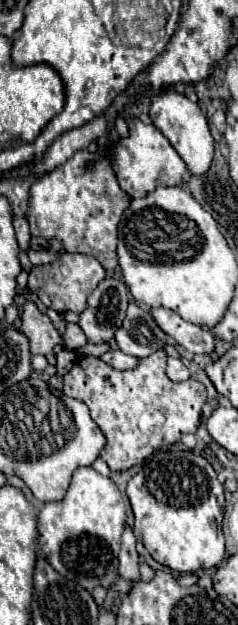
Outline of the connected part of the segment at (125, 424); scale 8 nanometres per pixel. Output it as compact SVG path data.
M160 349L140 359L138 365L128 371L108 369L108 365L96 357L82 357L64 375L64 395L86 403L94 423L104 433L106 445L100 451L100 459L104 459L112 471L130 469L154 451L180 441L182 433L194 433L198 429L206 401L204 385L192 377L184 383L174 383L166 377L164 369L166 353Z

